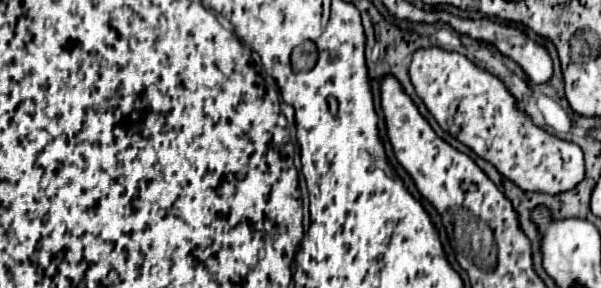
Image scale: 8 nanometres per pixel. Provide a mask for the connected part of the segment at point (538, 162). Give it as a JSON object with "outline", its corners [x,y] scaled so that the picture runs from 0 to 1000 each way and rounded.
{"outline":[[[699,163],[686,198],[682,274],[732,441],[749,455],[749,420],[762,434],[759,476],[795,545],[815,559],[865,656],[928,677],[972,622],[968,517],[889,434],[889,420],[859,372],[859,344],[842,288],[815,247],[792,233],[779,198],[735,163]]]}

